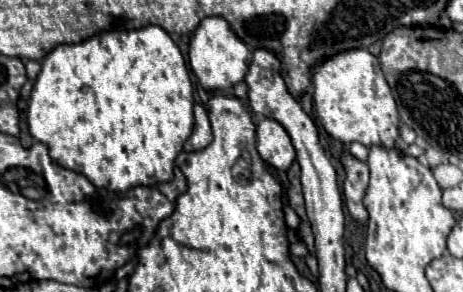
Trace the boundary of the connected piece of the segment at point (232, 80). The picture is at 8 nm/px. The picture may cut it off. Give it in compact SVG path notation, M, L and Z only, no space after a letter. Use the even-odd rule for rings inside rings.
M207 16L195 28L189 42L189 64L205 90L229 90L245 78L247 66L251 64L251 50L235 36L231 24L221 16Z

